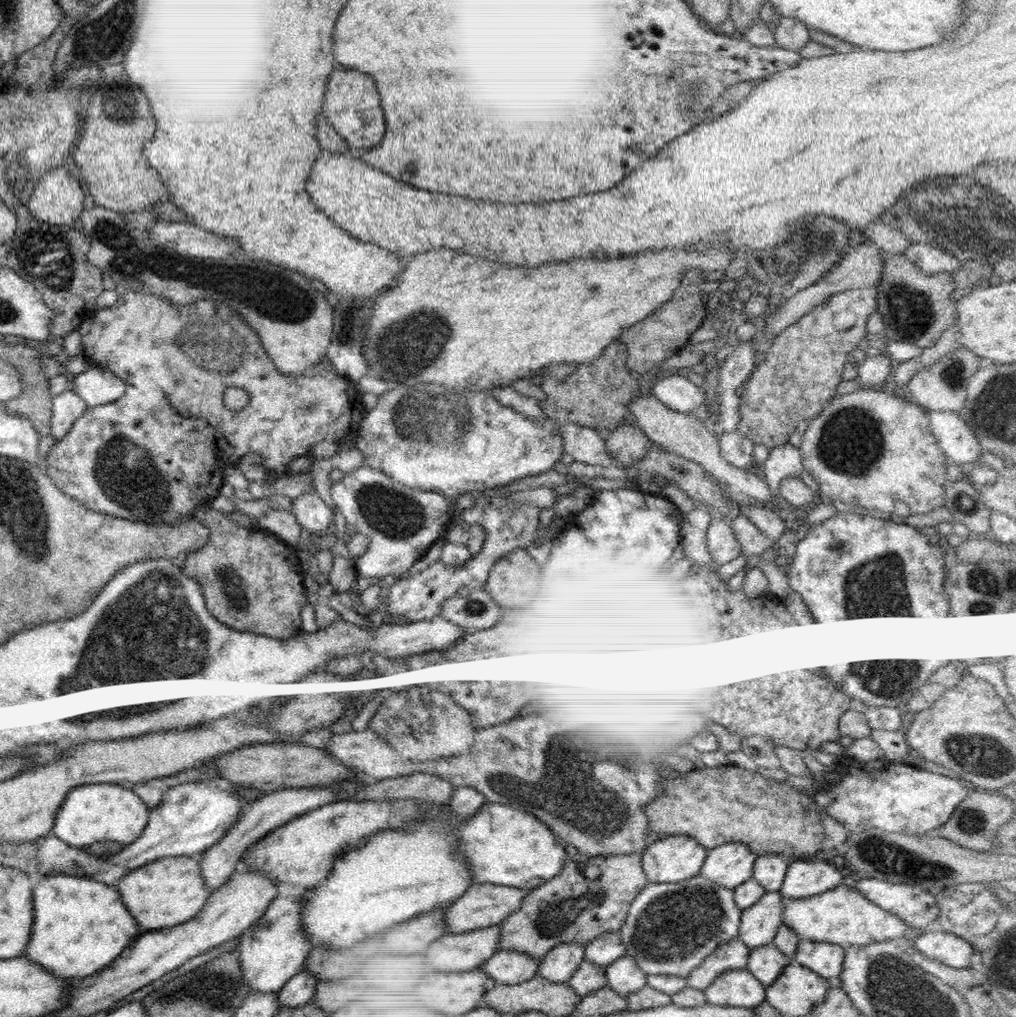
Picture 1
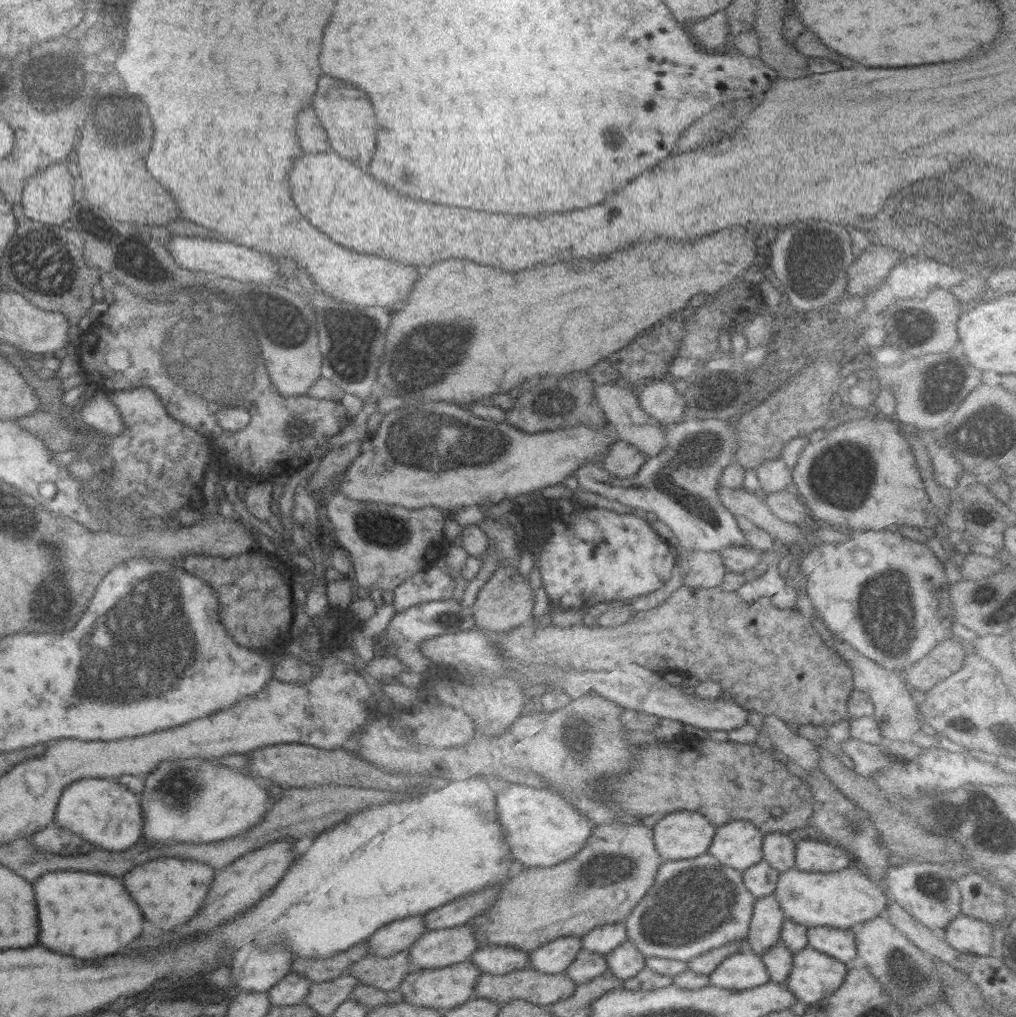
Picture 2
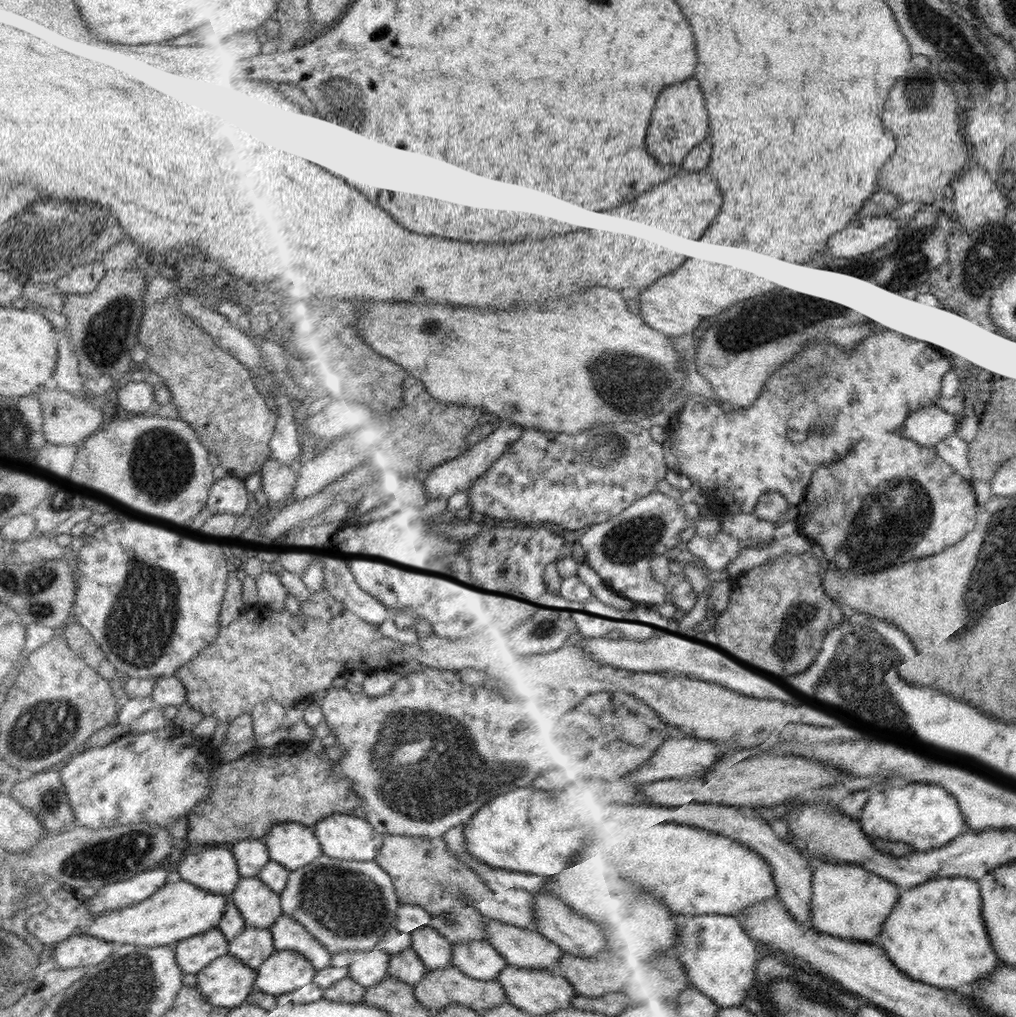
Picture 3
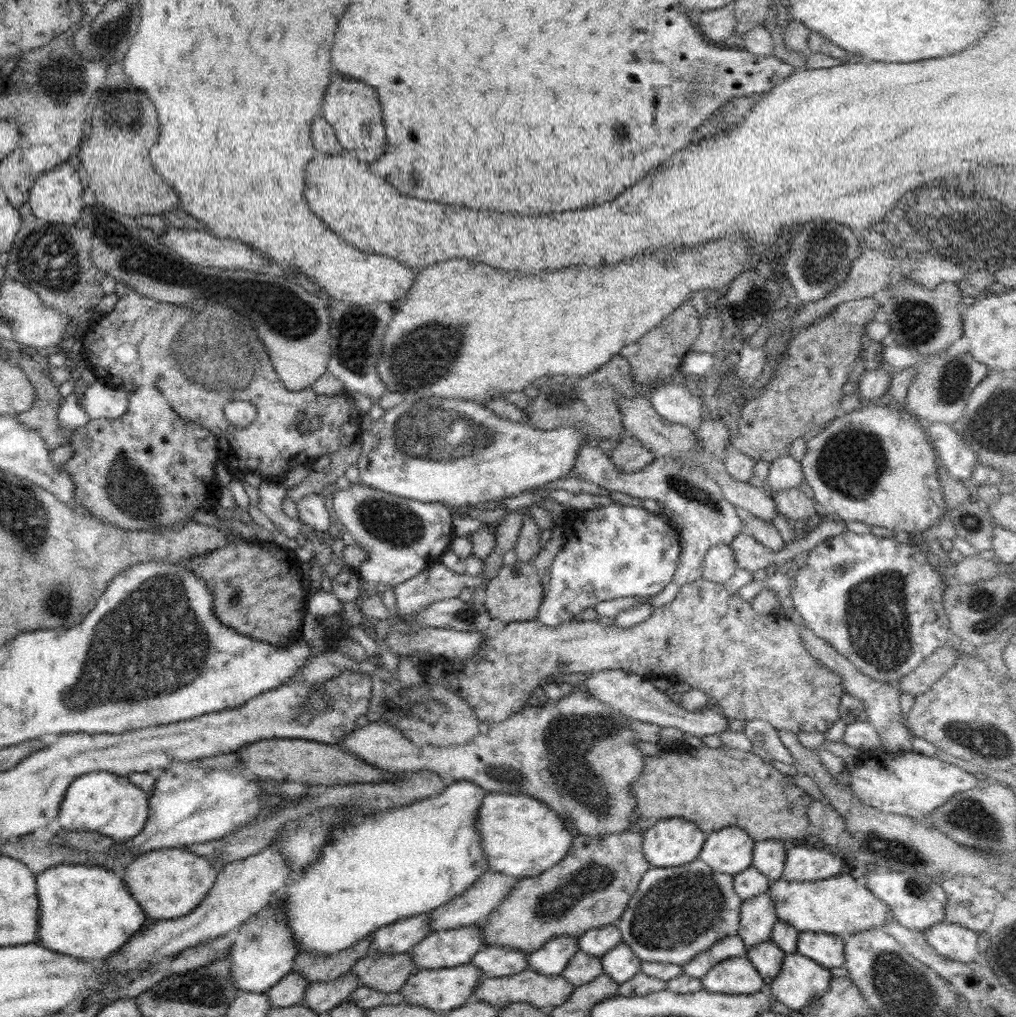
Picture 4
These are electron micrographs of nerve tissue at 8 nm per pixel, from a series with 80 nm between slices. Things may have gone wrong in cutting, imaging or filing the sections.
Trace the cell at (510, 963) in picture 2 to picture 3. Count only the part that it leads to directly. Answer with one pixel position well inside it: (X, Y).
(480, 960)

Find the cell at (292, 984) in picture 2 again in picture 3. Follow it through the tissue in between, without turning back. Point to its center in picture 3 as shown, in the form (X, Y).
(694, 1009)

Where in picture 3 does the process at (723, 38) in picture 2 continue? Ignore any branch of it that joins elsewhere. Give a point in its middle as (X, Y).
(326, 4)

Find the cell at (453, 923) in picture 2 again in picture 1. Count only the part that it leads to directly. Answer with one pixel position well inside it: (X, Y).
(485, 905)

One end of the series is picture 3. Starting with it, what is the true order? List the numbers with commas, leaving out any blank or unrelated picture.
3, 1, 4, 2

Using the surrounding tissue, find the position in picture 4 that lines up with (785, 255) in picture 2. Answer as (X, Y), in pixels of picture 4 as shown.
(794, 249)

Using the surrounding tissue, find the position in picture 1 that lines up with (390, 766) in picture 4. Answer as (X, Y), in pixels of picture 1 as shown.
(390, 771)

